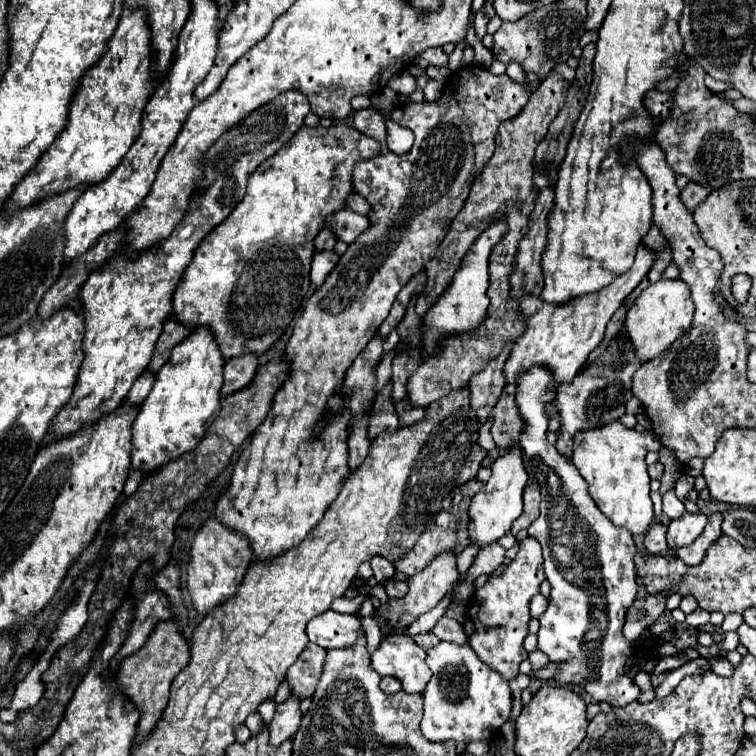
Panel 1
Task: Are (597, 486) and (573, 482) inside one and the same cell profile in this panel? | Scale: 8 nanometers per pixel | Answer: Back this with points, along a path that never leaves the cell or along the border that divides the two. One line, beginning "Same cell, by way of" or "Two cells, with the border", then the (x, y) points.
Two cells, with the border (571, 460), (572, 464), (578, 469), (580, 476), (586, 481), (588, 494), (600, 509), (600, 512), (607, 516), (614, 526), (626, 528), (633, 535)

